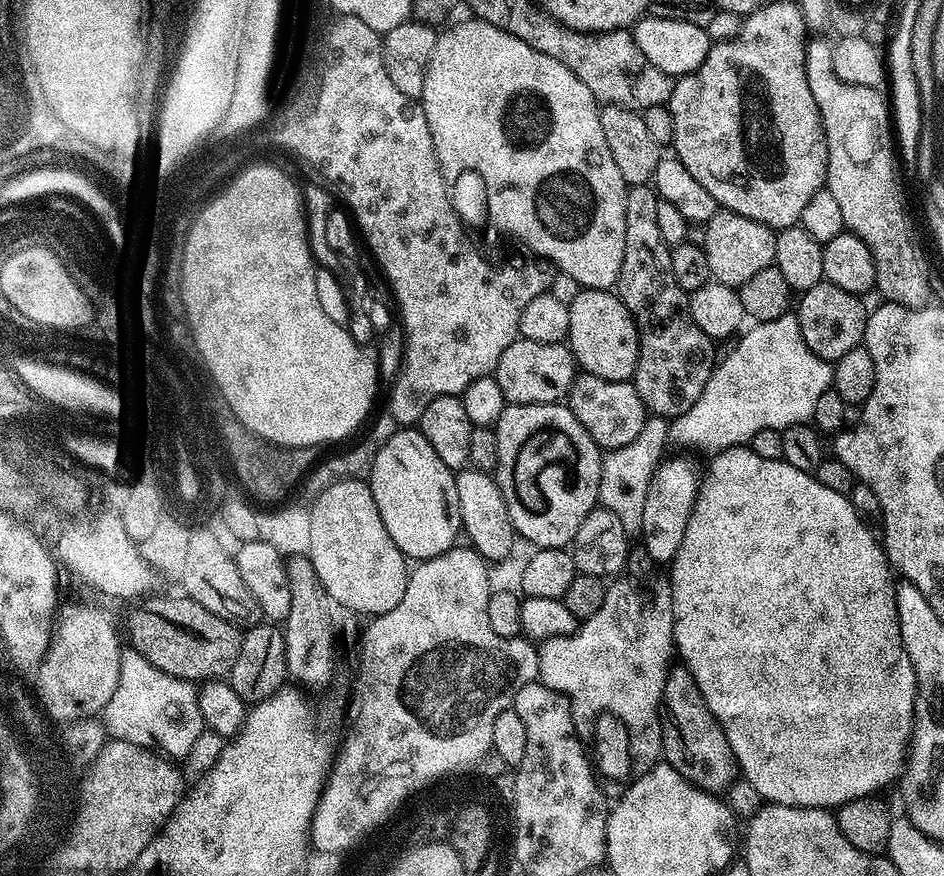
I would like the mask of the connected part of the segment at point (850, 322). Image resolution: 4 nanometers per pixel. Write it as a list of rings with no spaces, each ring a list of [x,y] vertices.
[[[825,279],[810,286],[810,290],[799,293],[794,314],[800,323],[806,346],[810,346],[814,354],[829,362],[835,362],[842,358],[842,354],[861,347],[869,313],[869,309],[864,308],[864,302],[861,297],[850,294],[850,290],[842,290],[842,286],[834,286]]]

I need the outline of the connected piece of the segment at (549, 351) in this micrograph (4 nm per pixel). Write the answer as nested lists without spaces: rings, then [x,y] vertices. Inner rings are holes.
[[[517,338],[498,358],[495,373],[505,401],[510,404],[558,404],[567,397],[578,375],[578,365],[567,343],[547,344]]]

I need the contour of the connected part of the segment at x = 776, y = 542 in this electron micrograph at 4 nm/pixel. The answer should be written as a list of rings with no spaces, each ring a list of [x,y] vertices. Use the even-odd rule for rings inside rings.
[[[741,446],[738,448],[728,448],[725,452],[717,452],[715,456],[707,461],[708,469],[704,472],[704,478],[699,481],[699,488],[696,492],[696,501],[693,509],[690,510],[690,522],[686,522],[686,534],[682,537],[682,544],[678,546],[678,554],[672,559],[670,571],[672,571],[672,585],[670,591],[672,594],[672,639],[674,641],[675,651],[682,659],[683,667],[688,668],[693,675],[694,682],[697,684],[697,690],[701,692],[705,700],[705,706],[709,708],[710,713],[721,724],[725,731],[726,738],[729,739],[730,748],[733,750],[736,763],[739,765],[739,771],[743,779],[758,790],[761,801],[770,804],[781,804],[791,808],[827,808],[835,810],[840,805],[850,802],[854,798],[862,798],[879,793],[879,788],[884,788],[888,783],[895,781],[899,777],[906,759],[908,745],[912,738],[912,719],[916,717],[916,675],[914,666],[910,666],[910,654],[906,654],[906,646],[902,646],[902,630],[900,623],[896,621],[896,586],[897,581],[892,580],[894,569],[888,562],[888,556],[884,553],[881,541],[867,528],[861,514],[856,511],[849,497],[836,493],[822,482],[818,482],[811,471],[803,468],[795,468],[787,460],[771,460],[770,458],[758,458],[750,446]]]

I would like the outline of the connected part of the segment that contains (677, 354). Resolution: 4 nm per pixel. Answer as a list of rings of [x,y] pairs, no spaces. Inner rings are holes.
[[[651,183],[631,185],[626,194],[626,254],[622,258],[622,270],[615,287],[620,301],[634,318],[640,339],[638,362],[631,382],[647,411],[653,416],[665,418],[686,414],[686,410],[690,410],[690,406],[702,398],[702,390],[706,390],[706,382],[710,382],[712,370],[718,363],[717,345],[700,329],[690,314],[689,293],[684,292],[678,282],[674,282],[674,270],[670,270],[671,257],[671,247],[658,231],[658,197],[655,187]]]

